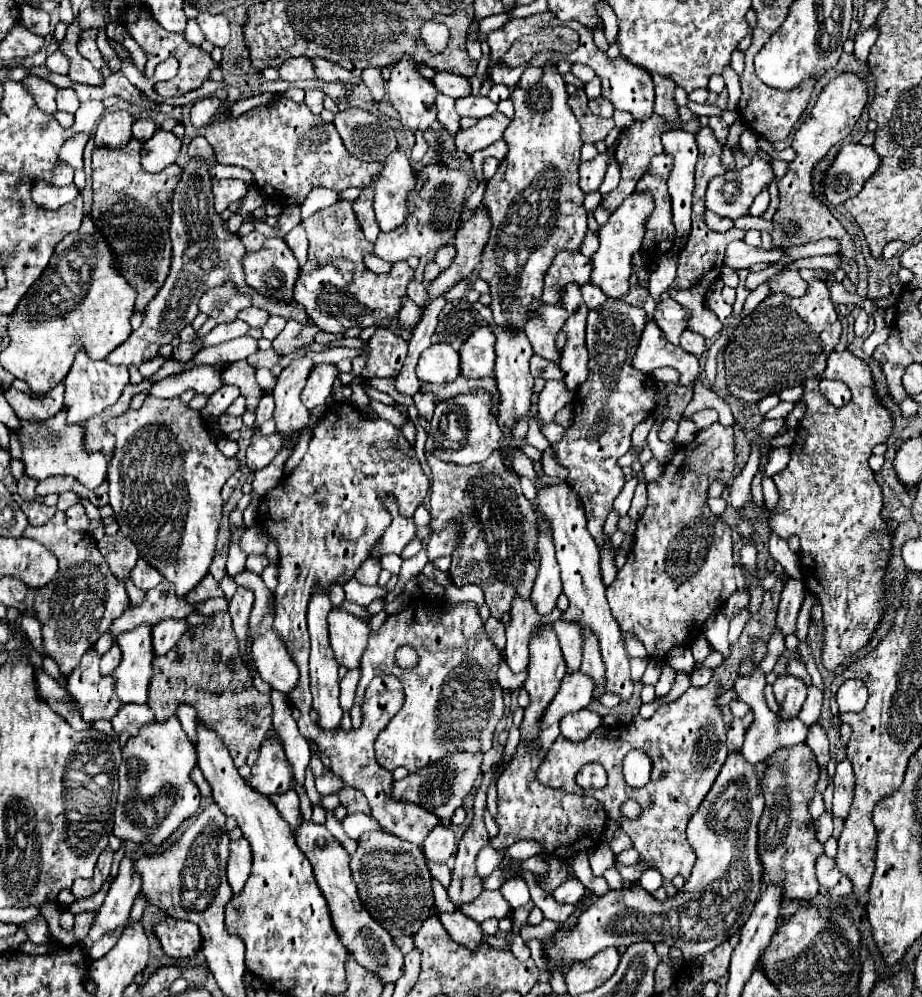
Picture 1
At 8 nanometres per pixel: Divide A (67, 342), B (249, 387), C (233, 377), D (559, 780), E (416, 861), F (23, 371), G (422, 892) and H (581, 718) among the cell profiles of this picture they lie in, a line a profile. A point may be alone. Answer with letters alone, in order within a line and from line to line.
A F
B C
D
E G
H

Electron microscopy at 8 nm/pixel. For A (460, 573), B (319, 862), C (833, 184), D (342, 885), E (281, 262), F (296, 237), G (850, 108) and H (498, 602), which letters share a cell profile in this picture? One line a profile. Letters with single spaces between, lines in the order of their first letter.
A H
B D
C
E
F
G

